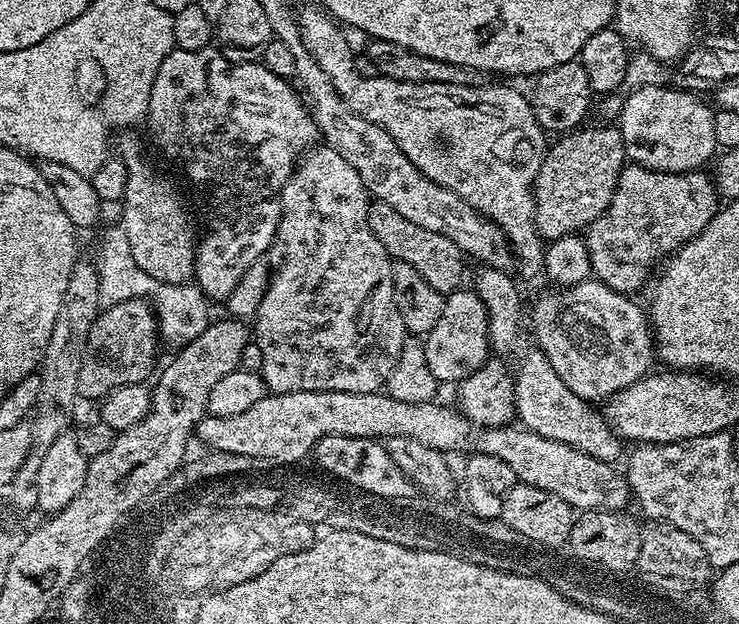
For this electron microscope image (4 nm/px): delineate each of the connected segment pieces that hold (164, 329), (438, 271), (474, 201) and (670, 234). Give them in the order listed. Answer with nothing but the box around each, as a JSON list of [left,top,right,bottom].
[[94,224,210,348],[368,199,466,294],[298,7,550,264],[586,163,721,294]]

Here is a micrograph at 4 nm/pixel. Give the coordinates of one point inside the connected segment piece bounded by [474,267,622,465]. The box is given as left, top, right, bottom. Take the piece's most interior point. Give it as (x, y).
(546, 406)

